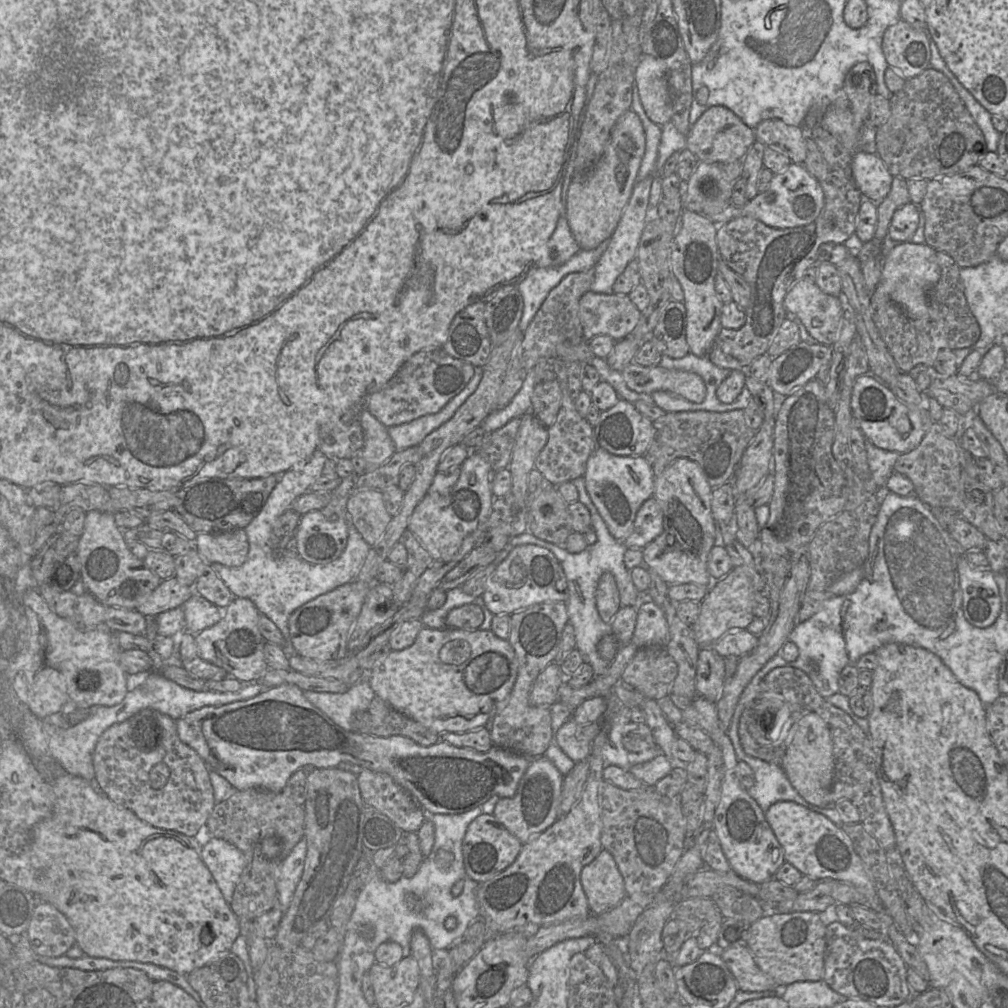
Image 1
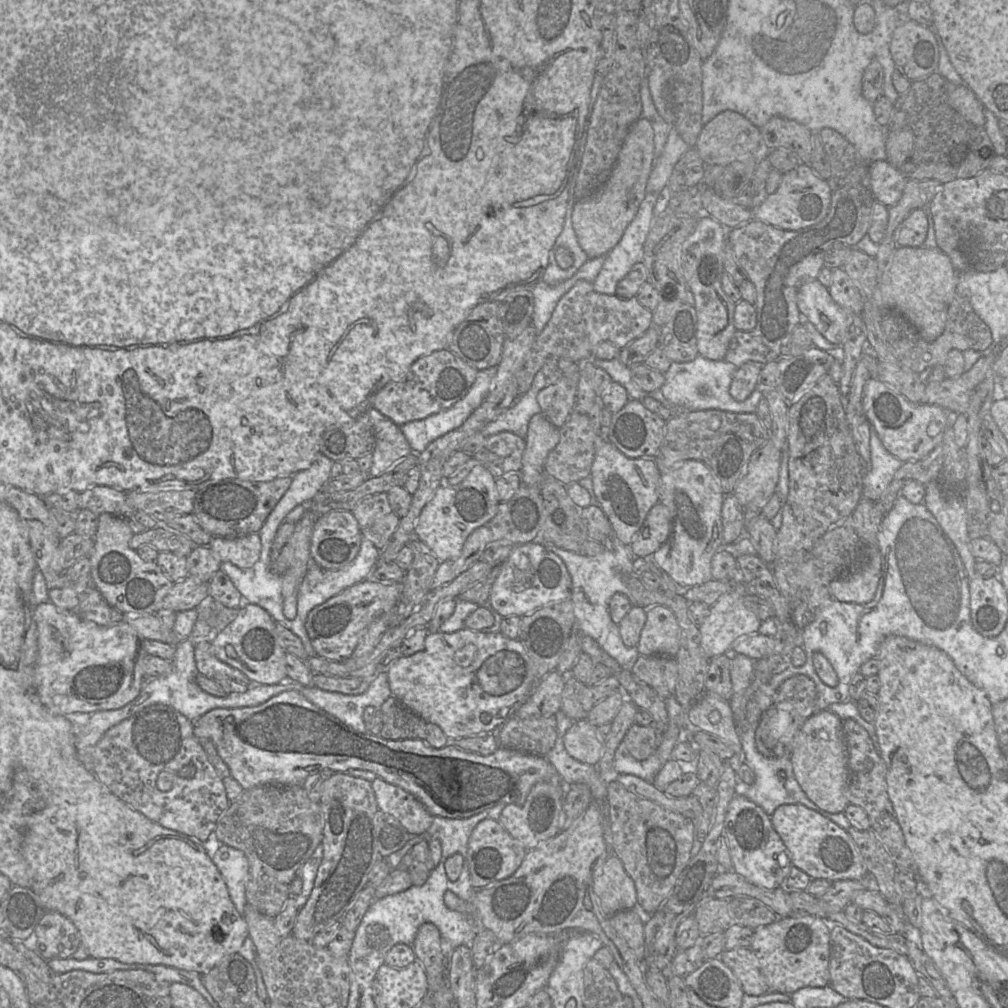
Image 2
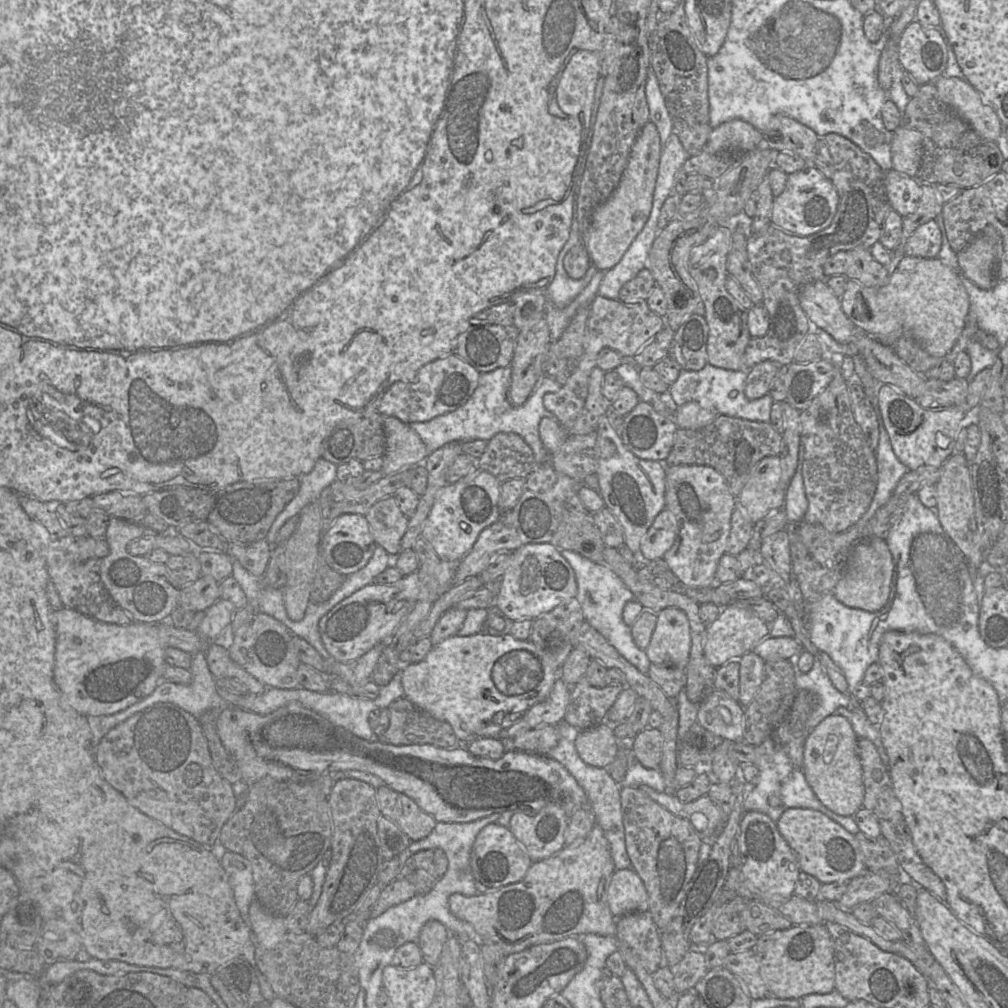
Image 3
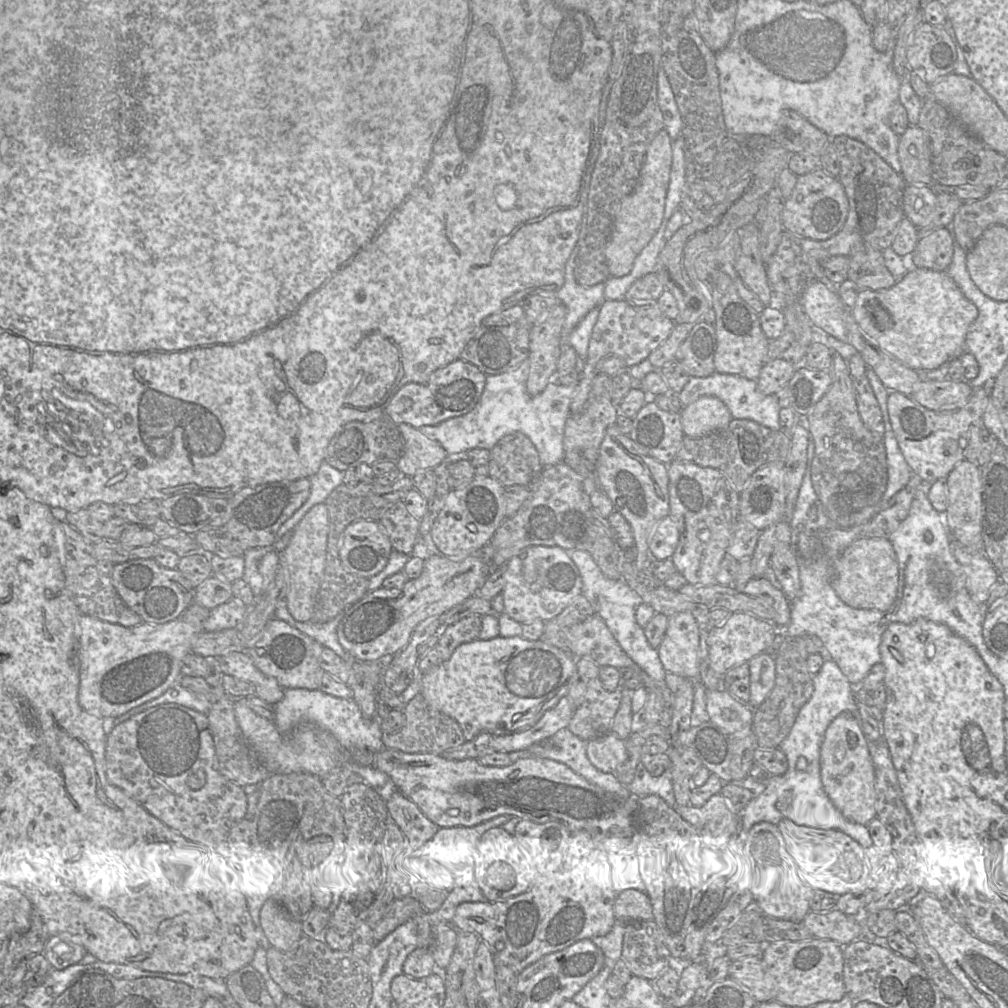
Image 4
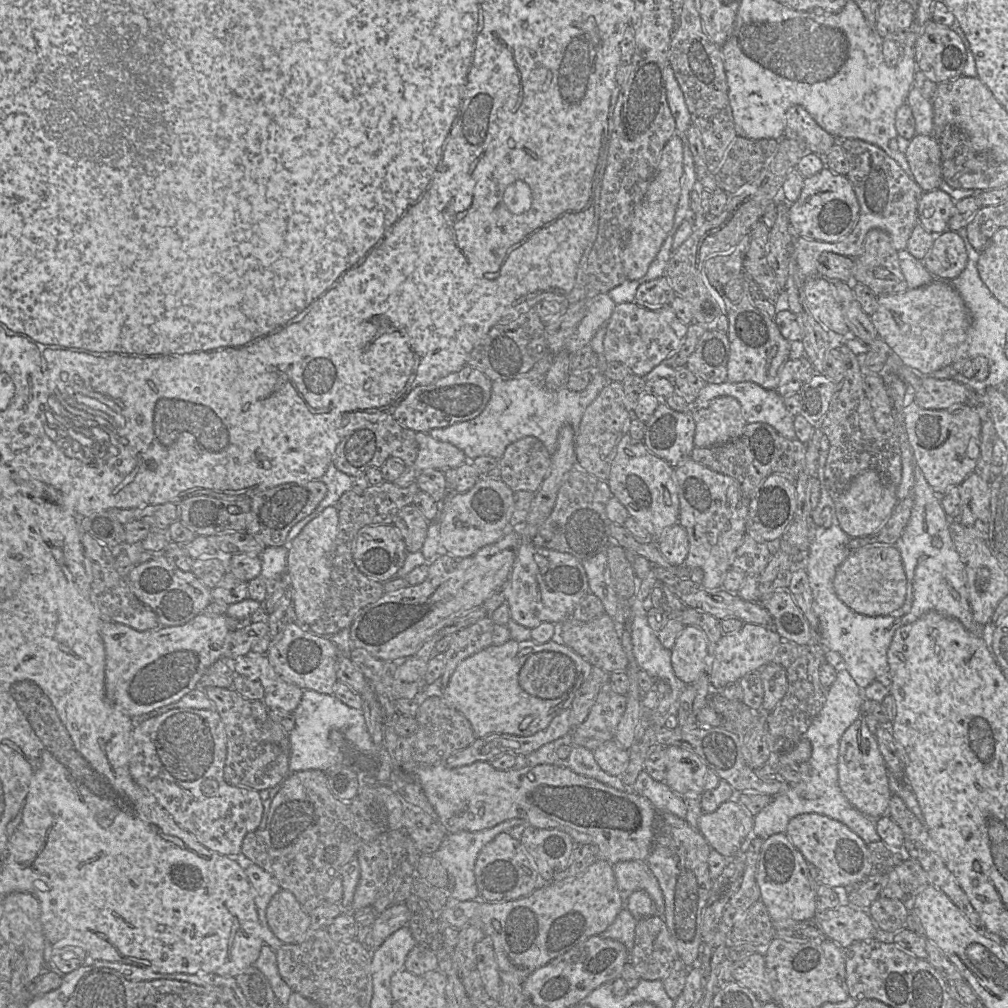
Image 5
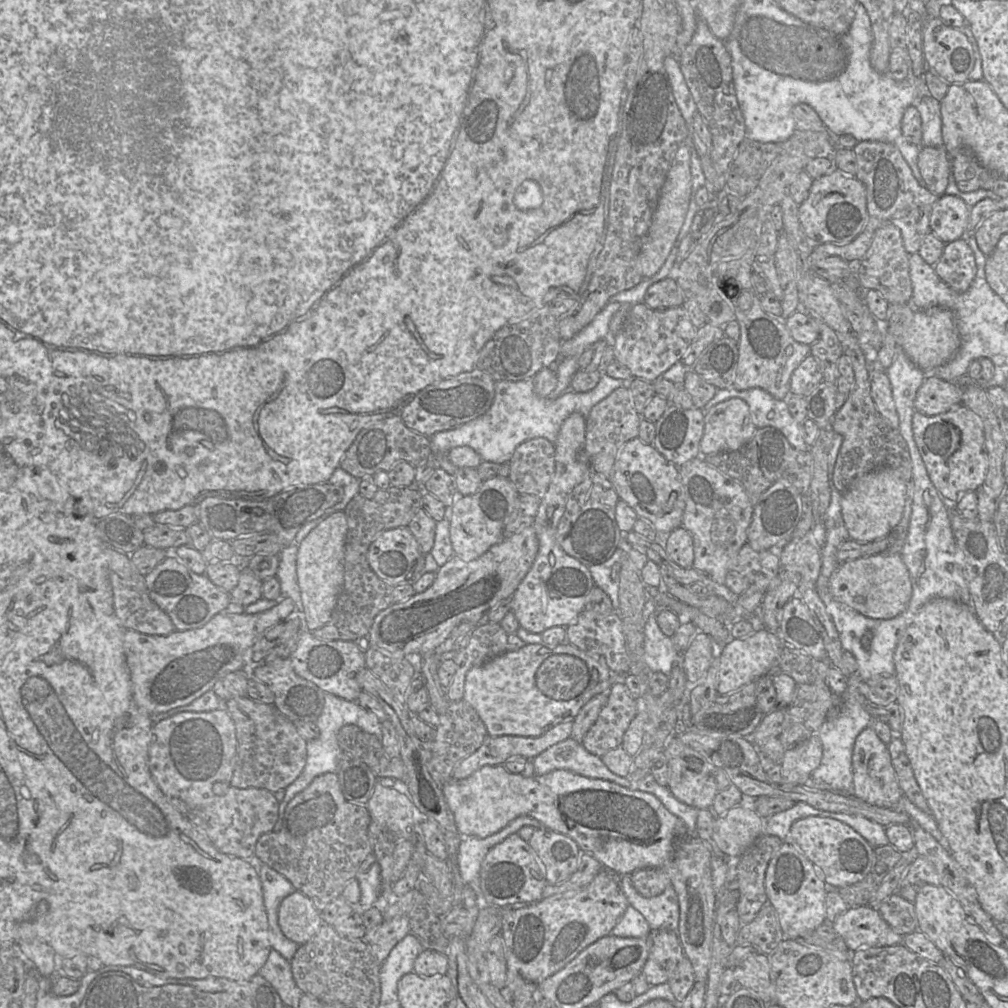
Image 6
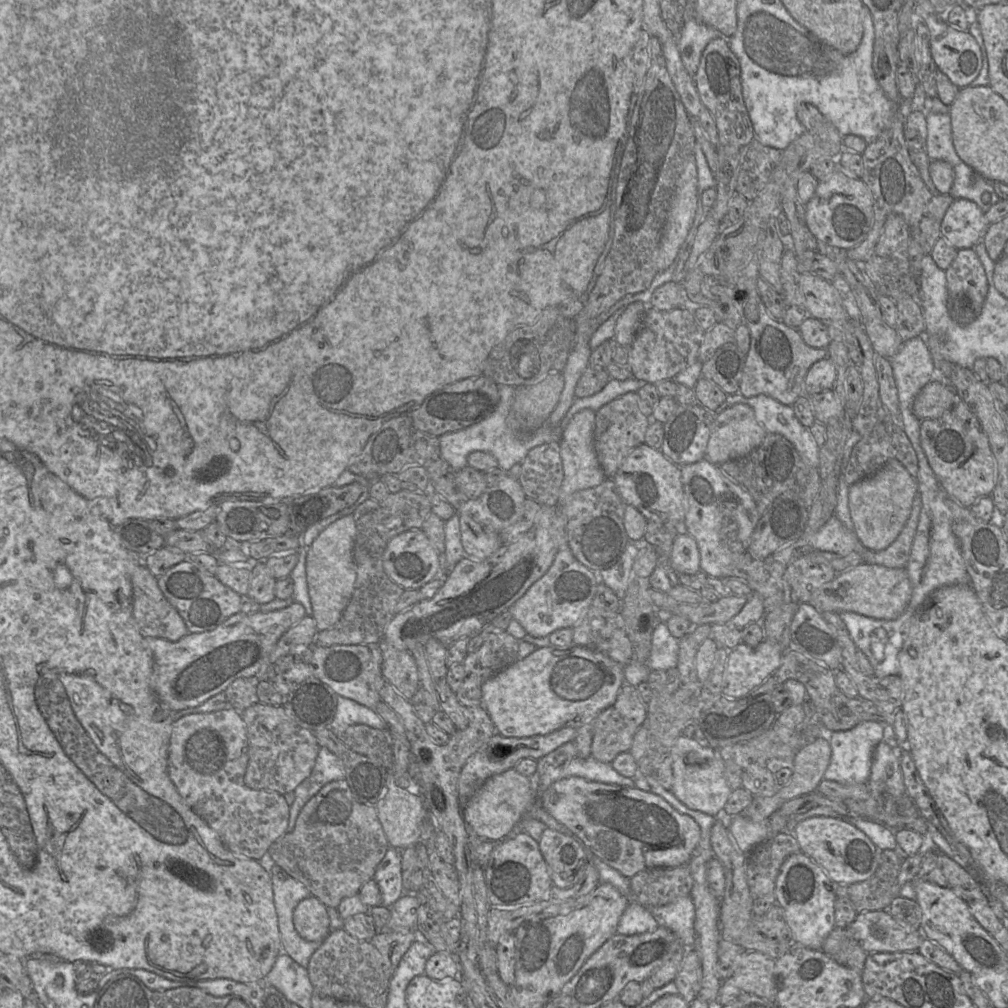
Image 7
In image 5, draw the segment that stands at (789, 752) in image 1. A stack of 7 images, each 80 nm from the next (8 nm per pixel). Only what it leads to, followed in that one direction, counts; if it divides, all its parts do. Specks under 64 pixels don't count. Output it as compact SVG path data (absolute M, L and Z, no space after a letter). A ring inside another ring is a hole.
M864 717L857 718L843 733L839 742L838 784L848 802L863 815L877 820L888 816L891 797L889 772L877 741L867 727Z

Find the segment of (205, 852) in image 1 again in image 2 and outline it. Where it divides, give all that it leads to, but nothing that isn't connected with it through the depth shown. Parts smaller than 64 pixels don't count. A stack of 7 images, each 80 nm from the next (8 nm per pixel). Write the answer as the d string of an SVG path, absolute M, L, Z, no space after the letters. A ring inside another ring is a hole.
M222 844L211 860L225 881L232 903L243 916L247 903L245 888L249 877L249 864L245 854L236 848Z

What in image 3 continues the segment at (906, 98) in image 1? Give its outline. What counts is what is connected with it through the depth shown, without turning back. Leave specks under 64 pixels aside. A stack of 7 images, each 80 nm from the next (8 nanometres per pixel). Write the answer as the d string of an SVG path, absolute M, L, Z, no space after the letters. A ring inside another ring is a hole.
M934 82L922 84L902 113L901 127L913 128L923 136L921 164L915 176L919 183L974 187L1001 172L1006 160L996 142L979 135L939 96Z

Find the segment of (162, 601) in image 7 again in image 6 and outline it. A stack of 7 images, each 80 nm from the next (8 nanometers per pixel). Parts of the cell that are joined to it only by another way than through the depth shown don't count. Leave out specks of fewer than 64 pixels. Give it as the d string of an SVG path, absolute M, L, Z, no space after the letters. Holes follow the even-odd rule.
M111 547L104 548L104 555L112 586L114 611L121 625L127 630L148 635L168 635L175 631L170 617L150 598L145 577L136 570L130 555Z

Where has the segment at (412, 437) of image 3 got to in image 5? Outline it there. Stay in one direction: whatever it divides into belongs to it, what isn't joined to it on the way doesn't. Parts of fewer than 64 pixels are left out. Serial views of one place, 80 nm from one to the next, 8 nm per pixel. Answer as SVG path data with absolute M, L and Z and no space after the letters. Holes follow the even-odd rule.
M426 432L415 434L418 453L413 467L419 471L426 469L454 469L470 461L466 455L454 445L436 440Z

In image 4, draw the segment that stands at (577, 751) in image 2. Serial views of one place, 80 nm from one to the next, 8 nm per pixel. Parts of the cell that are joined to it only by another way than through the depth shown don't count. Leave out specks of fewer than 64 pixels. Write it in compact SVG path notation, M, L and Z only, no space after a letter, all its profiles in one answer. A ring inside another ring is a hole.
M613 732L588 741L586 753L589 761L597 769L613 774L628 758L625 742Z

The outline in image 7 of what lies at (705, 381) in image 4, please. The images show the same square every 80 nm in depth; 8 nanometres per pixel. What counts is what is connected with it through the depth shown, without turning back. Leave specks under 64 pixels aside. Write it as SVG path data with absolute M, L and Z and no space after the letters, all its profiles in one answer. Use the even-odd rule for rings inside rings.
M737 392L728 395L726 401L715 412L719 413L735 404L750 406L760 427L767 433L782 435L794 446L807 465L818 468L820 447L809 428L797 419L791 406L766 395L745 397Z

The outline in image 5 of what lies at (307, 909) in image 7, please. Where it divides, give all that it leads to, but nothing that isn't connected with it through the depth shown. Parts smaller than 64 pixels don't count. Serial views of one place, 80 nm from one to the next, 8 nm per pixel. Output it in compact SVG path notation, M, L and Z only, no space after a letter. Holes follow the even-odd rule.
M286 890L273 896L266 909L266 919L273 934L283 944L302 943L311 929L310 913Z

